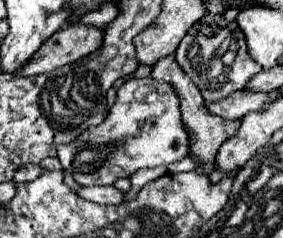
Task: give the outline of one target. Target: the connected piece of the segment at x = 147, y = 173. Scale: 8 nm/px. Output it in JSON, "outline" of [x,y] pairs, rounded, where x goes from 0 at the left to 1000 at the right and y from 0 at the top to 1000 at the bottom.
{"outline":[[[572,693],[548,706],[502,710],[466,731],[456,748],[463,794],[456,798],[452,815],[445,815],[438,849],[470,840],[512,773],[565,748],[590,723],[594,710],[587,718],[587,697]]]}

